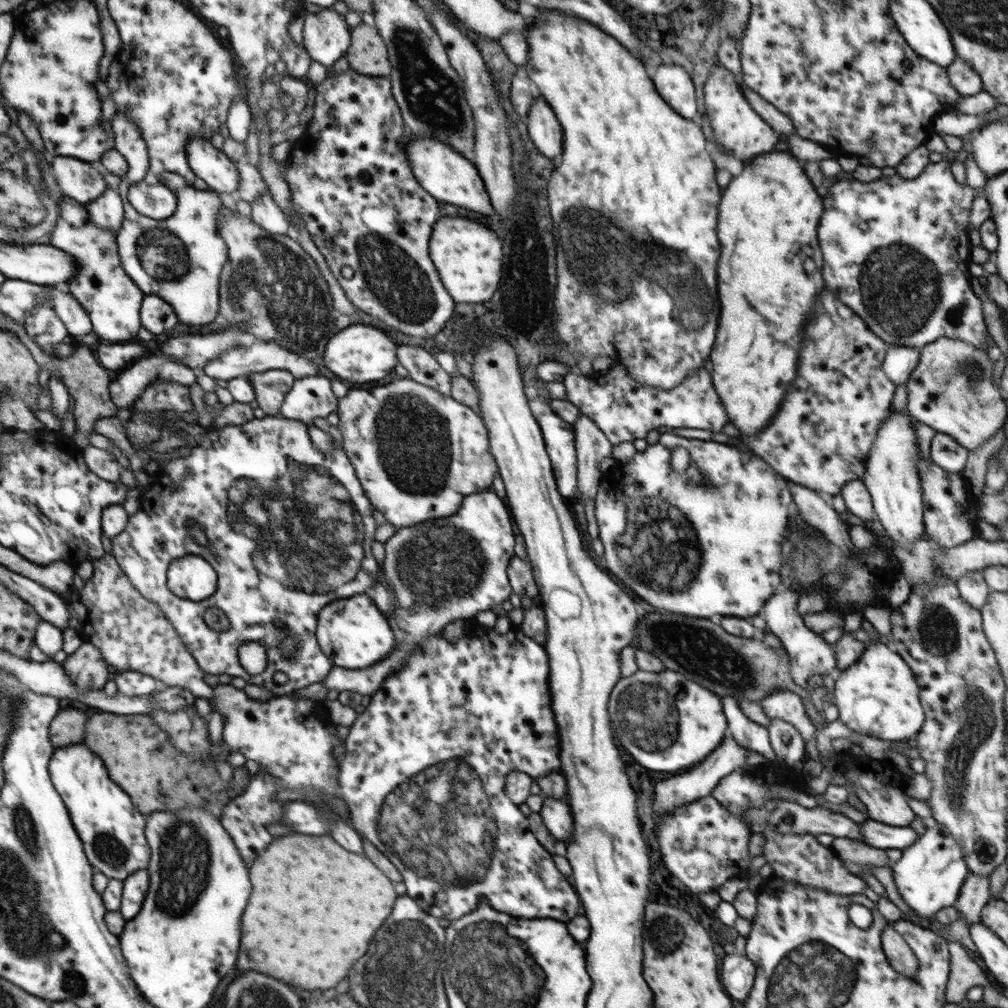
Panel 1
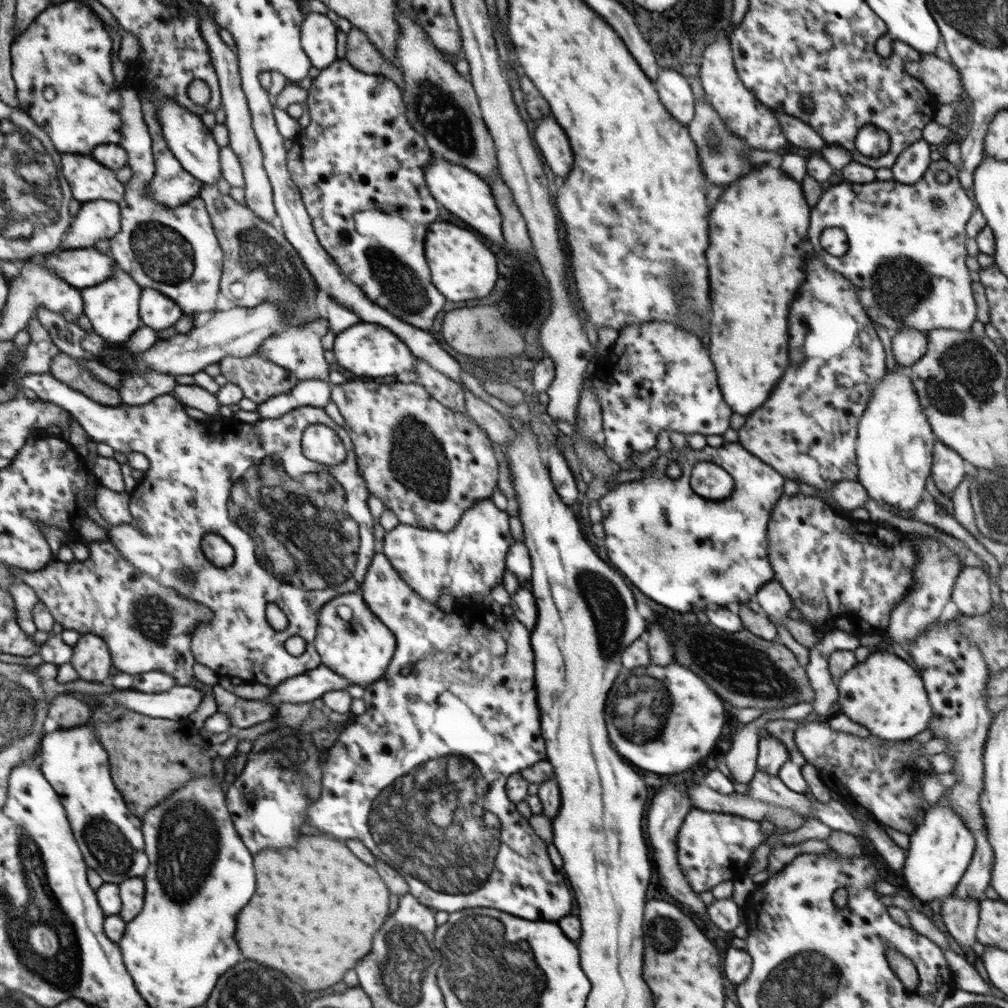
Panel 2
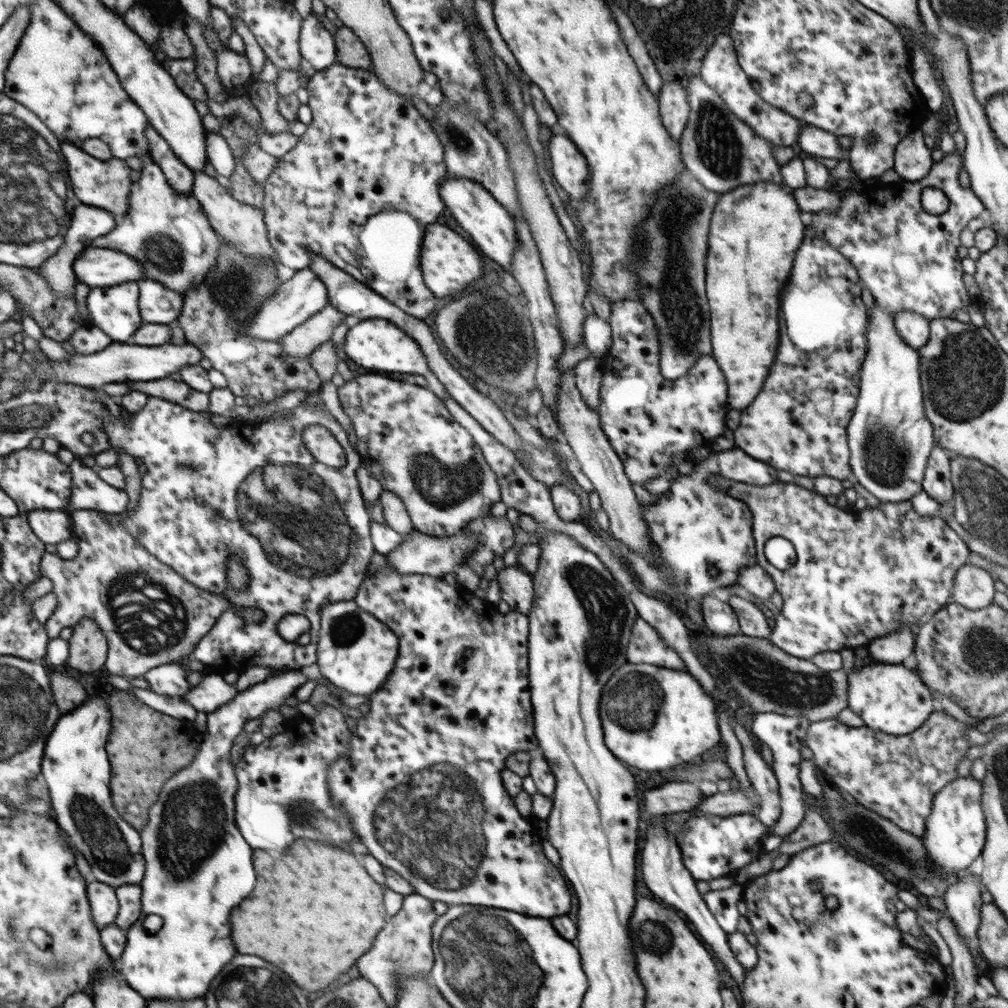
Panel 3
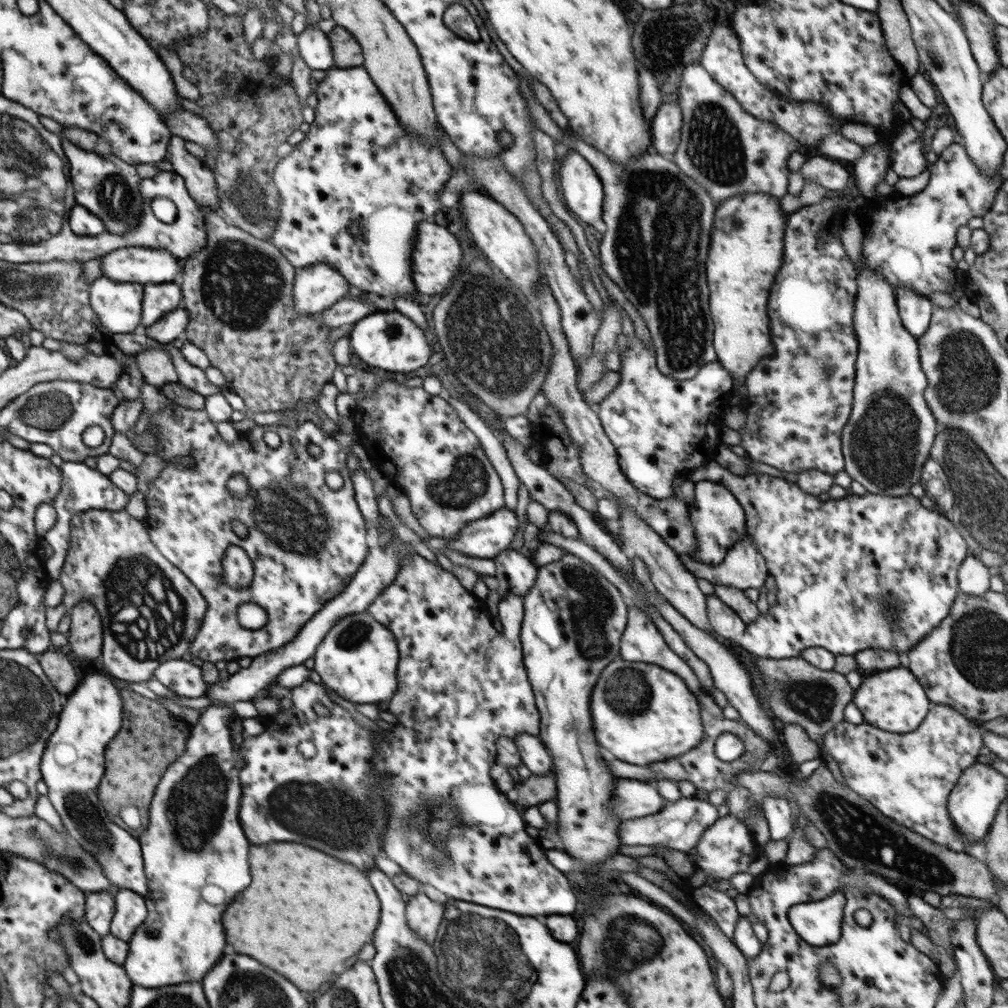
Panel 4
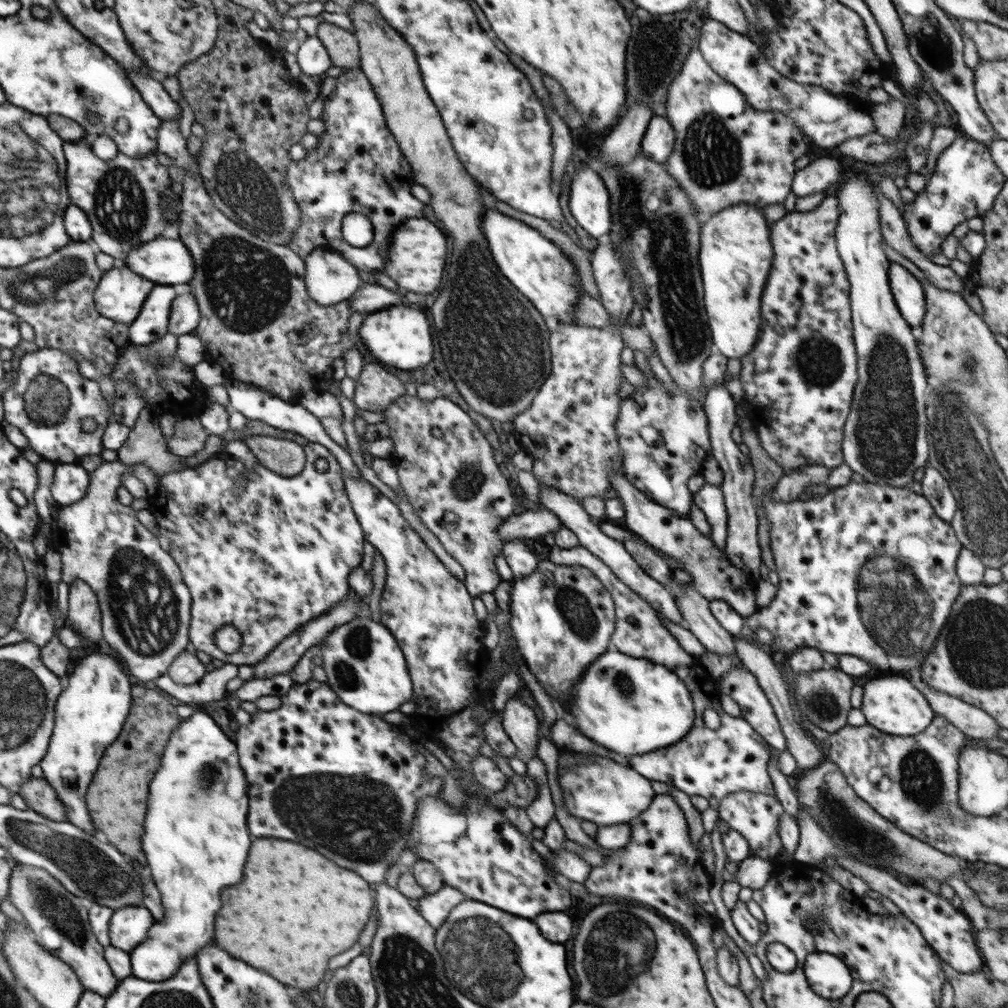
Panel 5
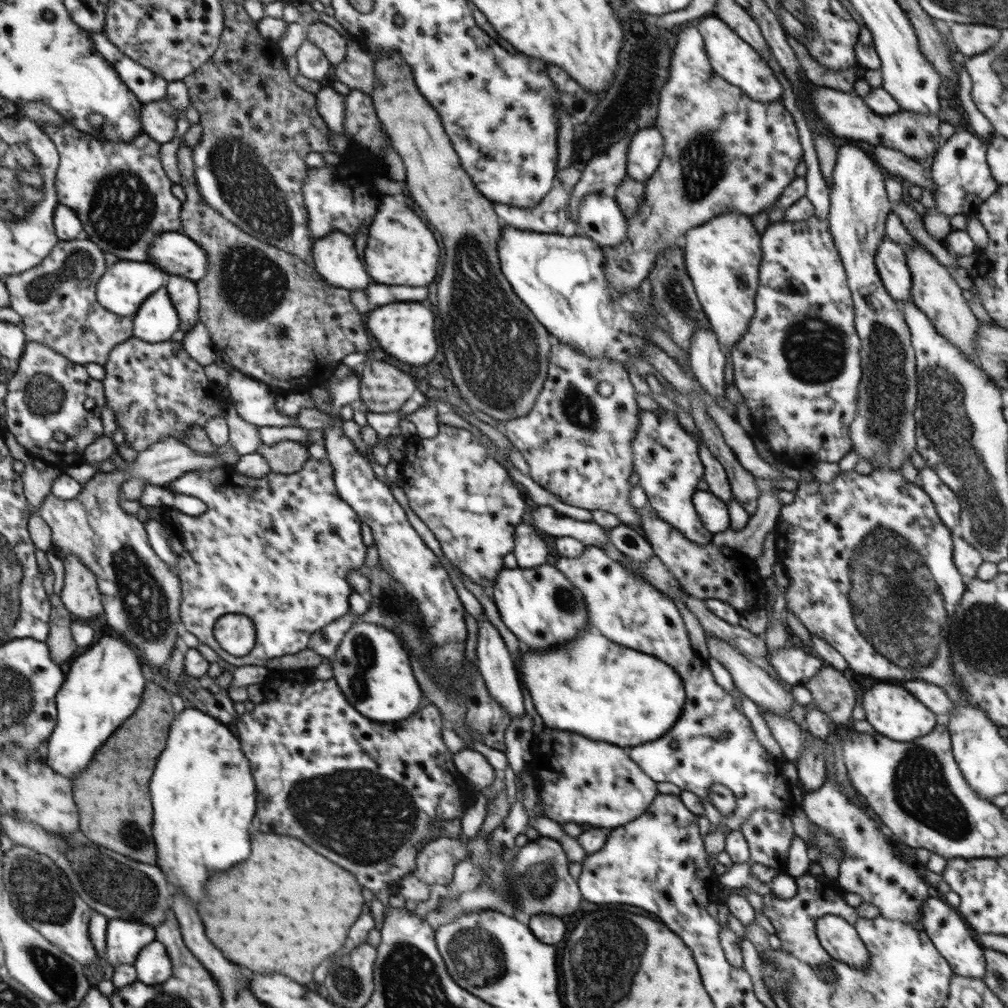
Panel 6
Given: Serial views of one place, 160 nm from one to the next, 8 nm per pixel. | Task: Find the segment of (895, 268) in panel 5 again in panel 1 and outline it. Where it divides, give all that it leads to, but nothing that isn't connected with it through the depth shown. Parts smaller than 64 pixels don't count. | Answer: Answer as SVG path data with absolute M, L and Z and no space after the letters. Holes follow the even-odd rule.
M889 346L882 365L885 375L896 385L904 385L920 360L920 349L914 346Z

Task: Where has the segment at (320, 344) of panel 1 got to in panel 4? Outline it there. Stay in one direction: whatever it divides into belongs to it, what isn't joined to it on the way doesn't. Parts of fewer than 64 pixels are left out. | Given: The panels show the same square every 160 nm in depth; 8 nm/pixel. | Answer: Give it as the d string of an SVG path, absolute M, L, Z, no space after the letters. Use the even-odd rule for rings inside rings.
M173 134L168 143L166 157L188 186L189 195L204 209L221 206L218 198L217 182L214 173L203 165L199 157L188 151L187 142L183 137Z

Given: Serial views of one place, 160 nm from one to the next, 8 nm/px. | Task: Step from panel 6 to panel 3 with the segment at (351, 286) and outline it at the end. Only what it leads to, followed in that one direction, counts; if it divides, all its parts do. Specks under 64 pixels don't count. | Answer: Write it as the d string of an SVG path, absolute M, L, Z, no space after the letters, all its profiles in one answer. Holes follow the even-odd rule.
M304 268L297 270L291 280L281 283L278 292L262 303L258 312L241 328L241 332L258 340L278 341L287 336L299 324L320 312L330 302L326 285L314 271Z

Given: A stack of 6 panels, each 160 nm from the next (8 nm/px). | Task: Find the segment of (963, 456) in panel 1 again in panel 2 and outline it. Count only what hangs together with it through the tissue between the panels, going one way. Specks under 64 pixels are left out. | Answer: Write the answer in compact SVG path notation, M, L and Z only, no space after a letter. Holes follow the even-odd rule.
M936 440L933 446L931 475L941 494L952 496L954 490L962 482L967 466L959 452L947 447L942 441Z

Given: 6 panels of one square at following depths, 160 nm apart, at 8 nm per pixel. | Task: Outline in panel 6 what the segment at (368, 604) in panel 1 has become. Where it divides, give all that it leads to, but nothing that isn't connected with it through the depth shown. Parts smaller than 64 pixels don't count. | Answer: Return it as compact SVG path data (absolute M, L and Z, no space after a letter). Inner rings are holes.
M360 621L350 627L333 654L333 678L346 701L366 719L378 723L400 724L423 706L422 690L412 672L408 654L391 630Z

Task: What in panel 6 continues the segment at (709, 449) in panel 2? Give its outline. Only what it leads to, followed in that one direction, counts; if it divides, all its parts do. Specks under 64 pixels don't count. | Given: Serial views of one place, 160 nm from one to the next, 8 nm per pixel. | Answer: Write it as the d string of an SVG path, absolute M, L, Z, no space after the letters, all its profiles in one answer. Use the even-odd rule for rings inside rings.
M697 490L693 503L702 524L712 533L724 532L729 528L727 504L710 491Z

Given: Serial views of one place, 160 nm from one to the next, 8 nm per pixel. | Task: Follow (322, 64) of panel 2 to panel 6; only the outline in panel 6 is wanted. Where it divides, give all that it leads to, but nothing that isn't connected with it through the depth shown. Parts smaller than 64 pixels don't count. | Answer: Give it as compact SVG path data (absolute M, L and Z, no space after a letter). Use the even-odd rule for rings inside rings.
M306 38L295 55L298 61L299 74L306 76L310 80L324 83L331 64L321 48L318 48Z

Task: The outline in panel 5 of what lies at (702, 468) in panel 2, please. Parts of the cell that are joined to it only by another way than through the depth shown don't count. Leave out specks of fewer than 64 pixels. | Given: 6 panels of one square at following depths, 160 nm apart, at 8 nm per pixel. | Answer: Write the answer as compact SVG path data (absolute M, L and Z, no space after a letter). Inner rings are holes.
M851 480L848 484L829 490L825 496L816 496L814 494L811 499L806 501L795 498L794 500L781 503L772 499L772 493L770 492L762 498L762 508L764 508L768 524L770 524L770 548L780 582L776 596L770 604L766 607L758 608L754 614L745 619L750 632L752 632L752 636L748 638L758 642L754 632L758 628L766 628L772 635L771 644L766 649L772 652L775 657L778 655L787 656L802 647L812 647L837 655L849 654L858 656L859 659L867 660L873 668L892 668L892 672L900 672L900 674L908 676L916 675L921 664L924 663L925 656L928 655L928 652L939 638L941 628L944 626L948 616L950 616L952 605L963 587L957 575L958 555L963 546L958 540L954 528L951 527L951 523L942 520L935 513L930 501L926 500L923 495L915 494L909 486L886 487L865 481L864 483L856 483Z

